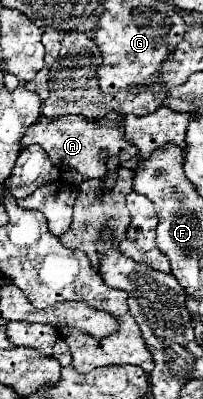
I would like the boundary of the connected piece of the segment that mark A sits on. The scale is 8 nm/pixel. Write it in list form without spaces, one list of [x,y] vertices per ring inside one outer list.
[[[66,115],[60,119],[40,119],[31,125],[24,135],[21,147],[28,147],[30,143],[38,143],[50,157],[52,165],[66,171],[76,169],[86,179],[104,177],[106,175],[106,159],[100,159],[100,151],[108,151],[108,157],[118,155],[120,161],[128,161],[138,153],[138,147],[124,139],[124,125],[100,125],[98,119],[86,119],[82,115]]]

